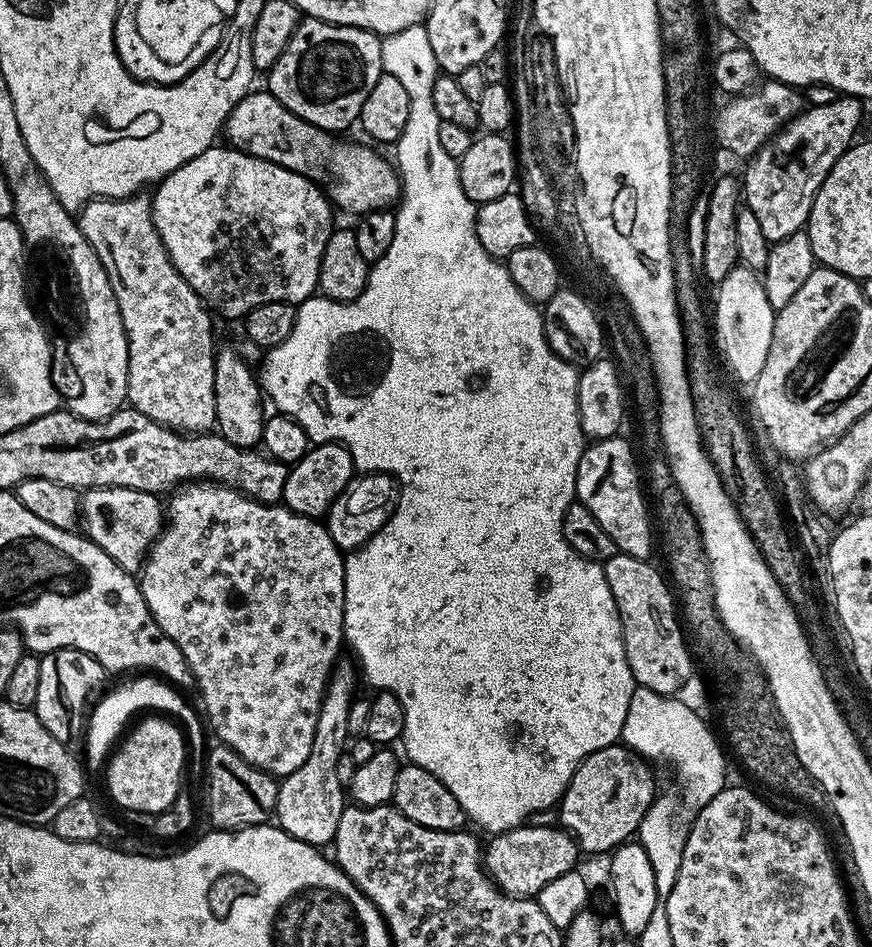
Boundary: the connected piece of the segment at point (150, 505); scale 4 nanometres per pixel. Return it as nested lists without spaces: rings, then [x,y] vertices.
[[[90,488],[82,496],[82,532],[122,570],[139,573],[148,558],[152,543],[160,537],[166,523],[166,508],[161,497],[154,492],[129,488]]]

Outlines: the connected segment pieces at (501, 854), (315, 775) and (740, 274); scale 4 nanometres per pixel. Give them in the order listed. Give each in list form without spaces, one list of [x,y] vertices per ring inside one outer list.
[[[525,823],[508,832],[497,832],[482,852],[482,863],[492,881],[507,896],[536,898],[547,883],[577,867],[576,859],[582,856],[579,844],[571,832],[559,826]]]
[[[346,660],[339,661],[332,671],[332,676],[328,681],[327,690],[324,692],[322,702],[322,710],[319,711],[318,726],[315,727],[314,743],[310,748],[310,756],[306,761],[294,770],[294,774],[290,774],[281,779],[277,785],[276,803],[274,805],[274,818],[276,816],[277,825],[284,832],[292,837],[298,838],[307,844],[316,847],[328,845],[335,839],[338,828],[338,821],[346,807],[346,792],[344,785],[338,781],[338,758],[344,755],[350,737],[346,727],[349,708],[356,698],[356,676],[358,680],[358,672],[355,665]]]
[[[737,264],[726,278],[717,285],[716,312],[714,308],[714,330],[721,353],[724,354],[735,374],[746,384],[753,383],[765,366],[773,337],[776,309],[770,306],[763,279],[759,273]]]

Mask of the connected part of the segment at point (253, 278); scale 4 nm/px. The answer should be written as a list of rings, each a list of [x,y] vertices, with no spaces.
[[[210,147],[202,154],[198,154],[198,158],[190,158],[190,162],[178,166],[178,170],[174,170],[155,185],[154,191],[151,193],[154,226],[178,270],[178,274],[182,274],[182,278],[186,278],[186,282],[190,282],[192,289],[200,295],[200,299],[208,305],[209,309],[215,310],[217,313],[220,311],[224,316],[243,318],[250,310],[254,310],[254,306],[262,306],[262,302],[286,302],[298,306],[302,301],[313,296],[320,283],[322,250],[326,250],[326,242],[334,230],[333,205],[330,203],[325,189],[323,192],[315,184],[317,182],[315,179],[298,174],[294,170],[286,170],[274,162],[266,162],[262,158],[248,156],[234,147],[220,147]]]

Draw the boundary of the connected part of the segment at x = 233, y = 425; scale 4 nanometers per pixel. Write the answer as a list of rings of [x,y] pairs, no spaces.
[[[221,347],[217,351],[214,370],[214,410],[218,434],[226,438],[226,442],[234,442],[234,446],[239,448],[255,449],[262,441],[266,411],[264,412],[265,401],[262,399],[260,382],[252,367],[253,365],[245,360],[235,347]]]

